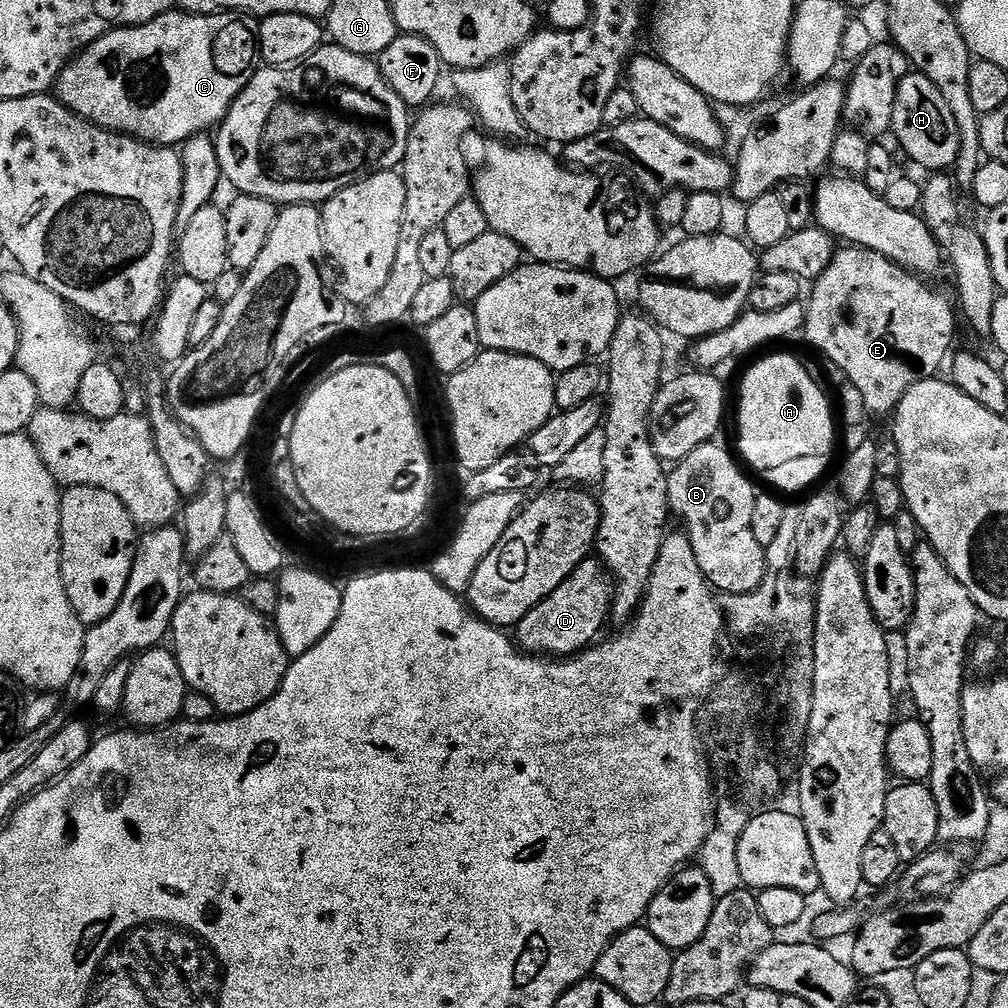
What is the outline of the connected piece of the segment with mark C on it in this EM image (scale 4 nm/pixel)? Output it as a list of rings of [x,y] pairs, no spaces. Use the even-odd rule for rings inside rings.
[[[173,10],[154,18],[145,24],[139,24],[133,28],[115,28],[107,32],[102,38],[98,38],[79,53],[75,58],[69,60],[68,65],[60,72],[60,77],[54,85],[54,95],[61,104],[65,104],[75,116],[89,120],[97,124],[99,128],[105,128],[107,132],[120,132],[124,136],[133,136],[136,140],[142,140],[145,144],[157,146],[180,146],[191,136],[199,136],[215,129],[225,114],[230,110],[234,98],[242,94],[242,90],[250,82],[253,72],[258,67],[258,24],[253,17],[238,12],[214,12],[210,16],[195,16],[193,12]]]

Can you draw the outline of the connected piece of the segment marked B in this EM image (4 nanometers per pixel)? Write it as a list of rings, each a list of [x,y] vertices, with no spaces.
[[[716,443],[698,446],[698,450],[682,458],[673,467],[676,469],[668,472],[668,507],[671,515],[675,519],[677,516],[684,523],[681,524],[683,531],[690,538],[690,546],[694,546],[694,558],[698,558],[698,566],[704,579],[717,593],[728,592],[729,597],[745,596],[762,586],[768,569],[767,551],[758,542],[758,538],[754,538],[754,502],[758,488],[748,481],[749,473],[741,467],[737,457],[732,457],[722,445]]]

